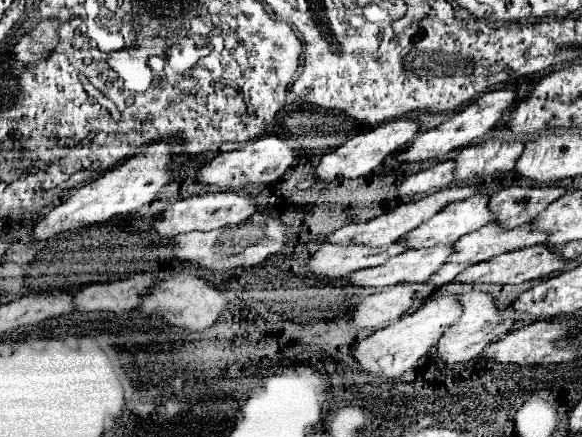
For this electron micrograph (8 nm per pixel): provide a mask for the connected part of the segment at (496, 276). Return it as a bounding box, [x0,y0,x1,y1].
[452,246,566,284]

